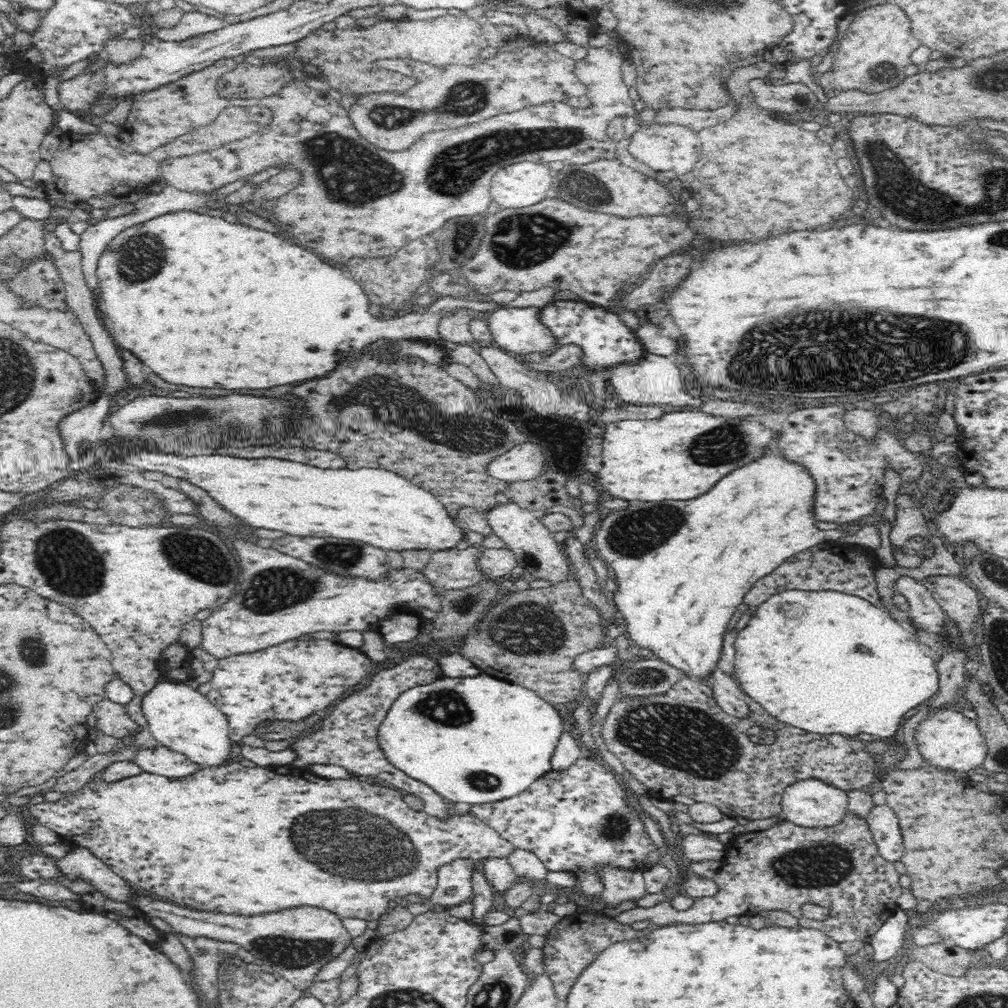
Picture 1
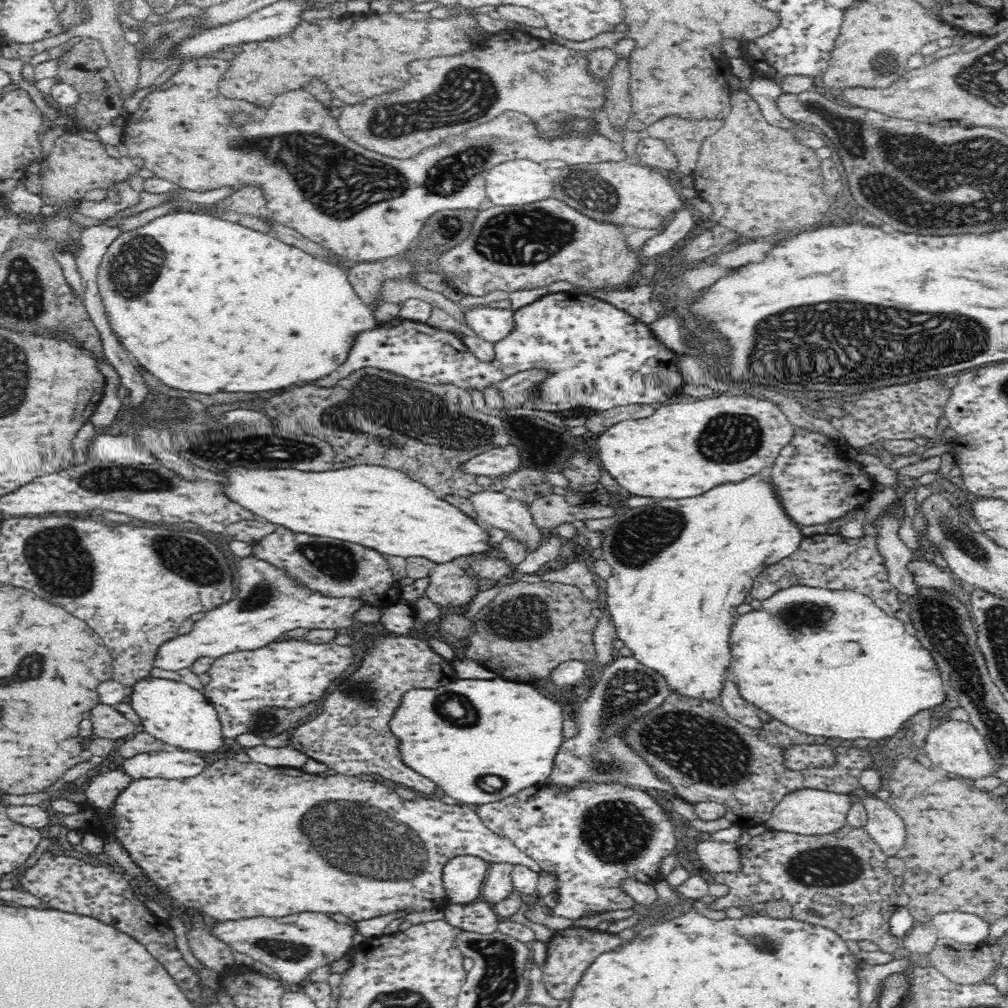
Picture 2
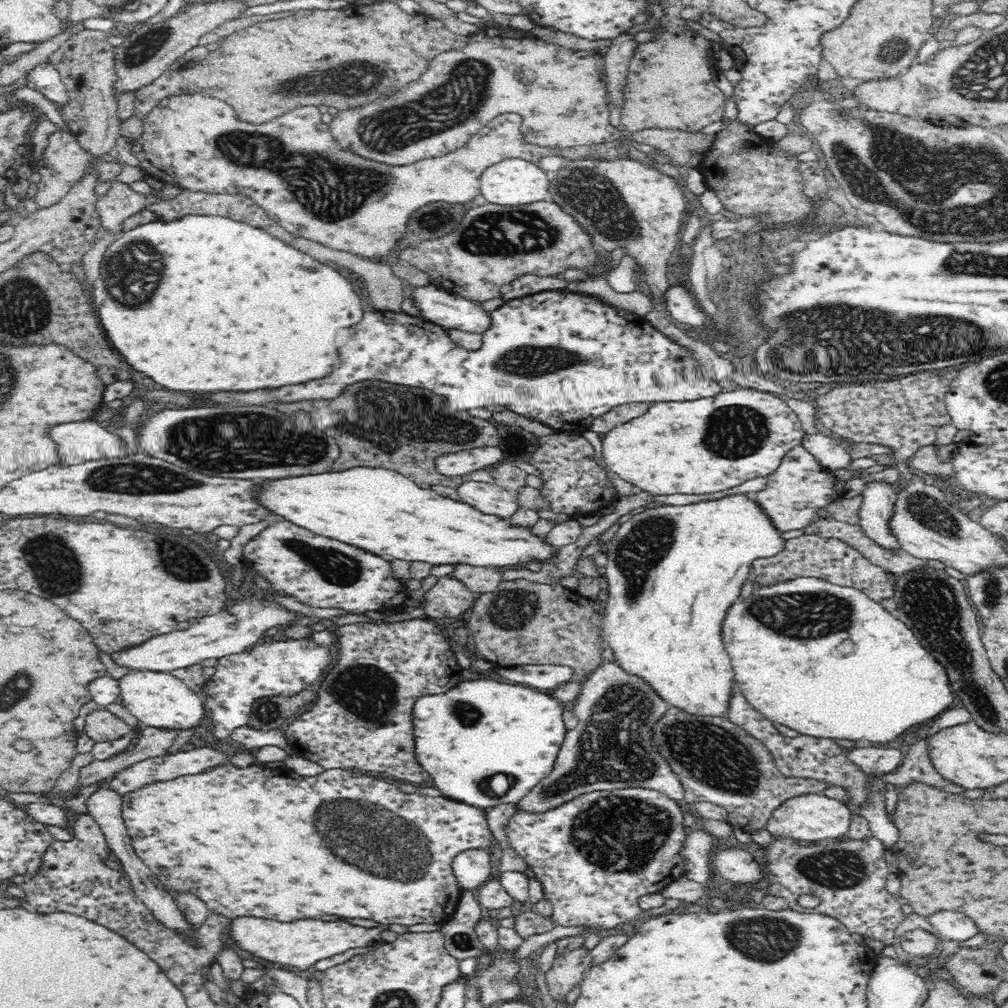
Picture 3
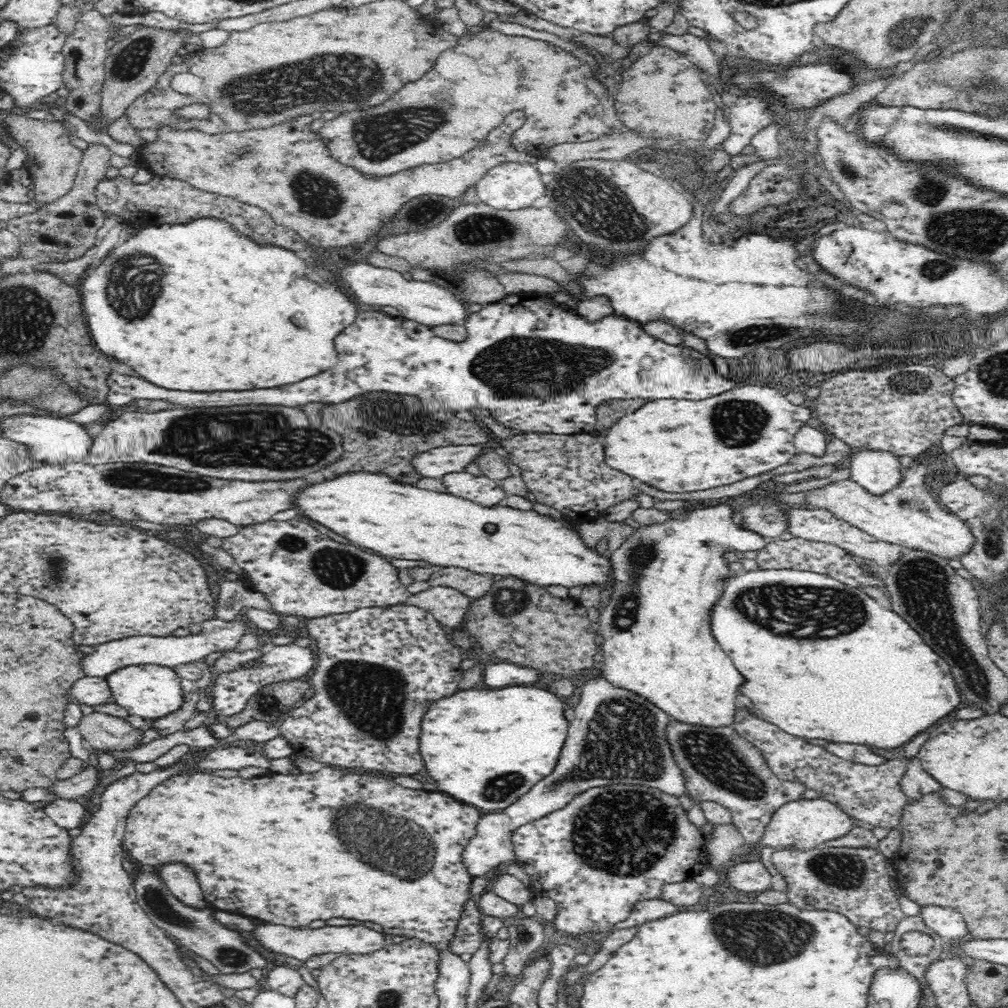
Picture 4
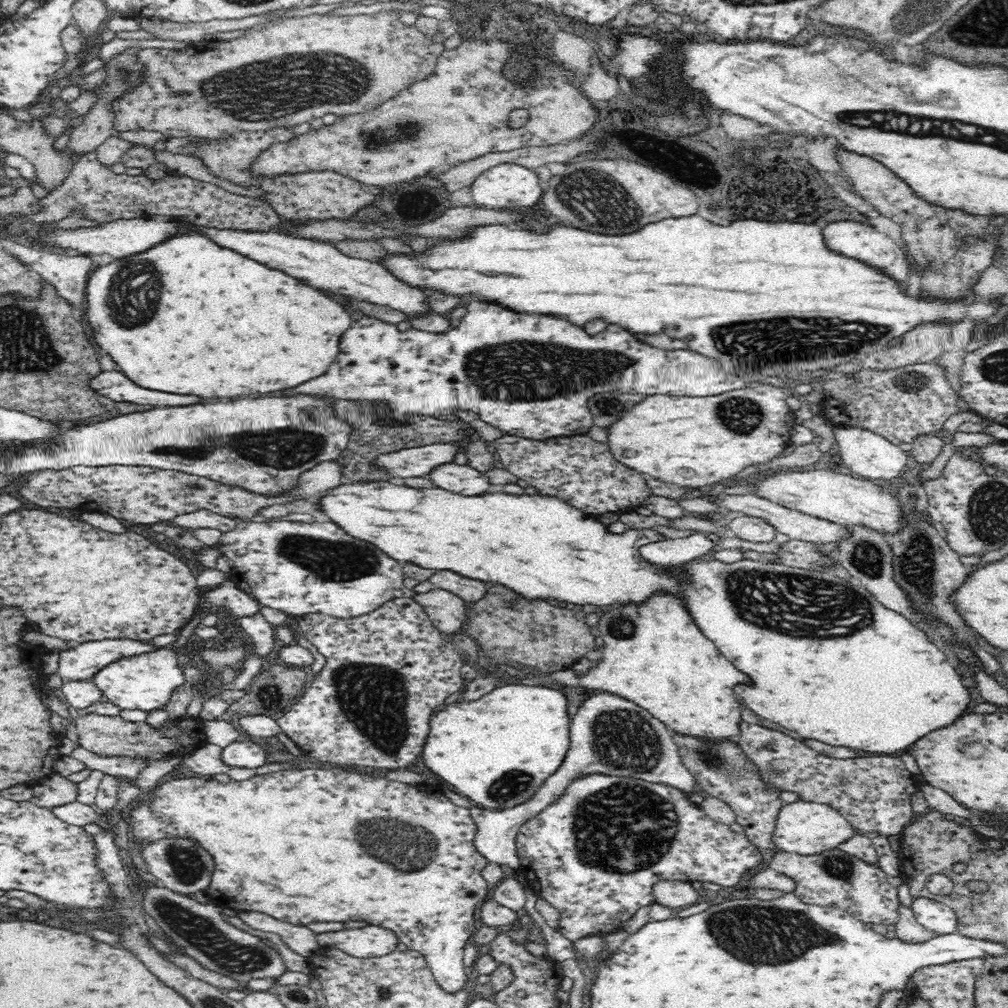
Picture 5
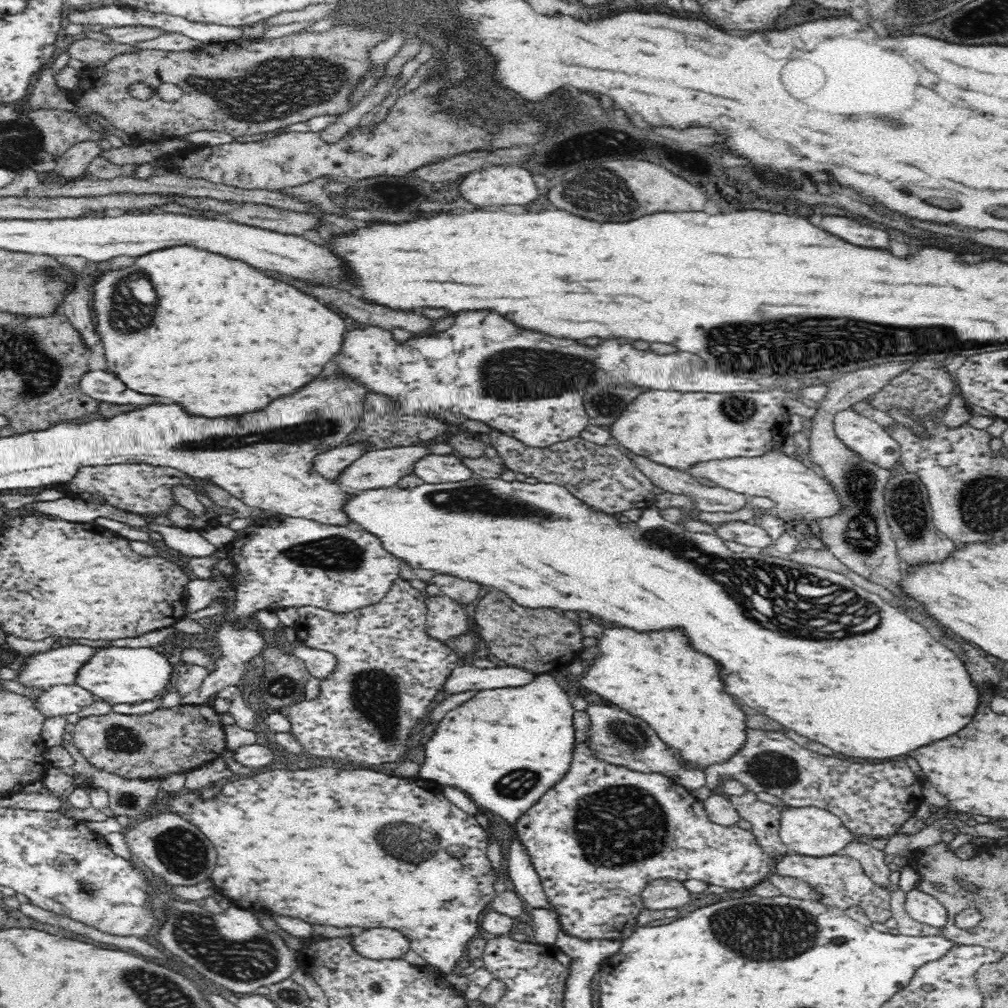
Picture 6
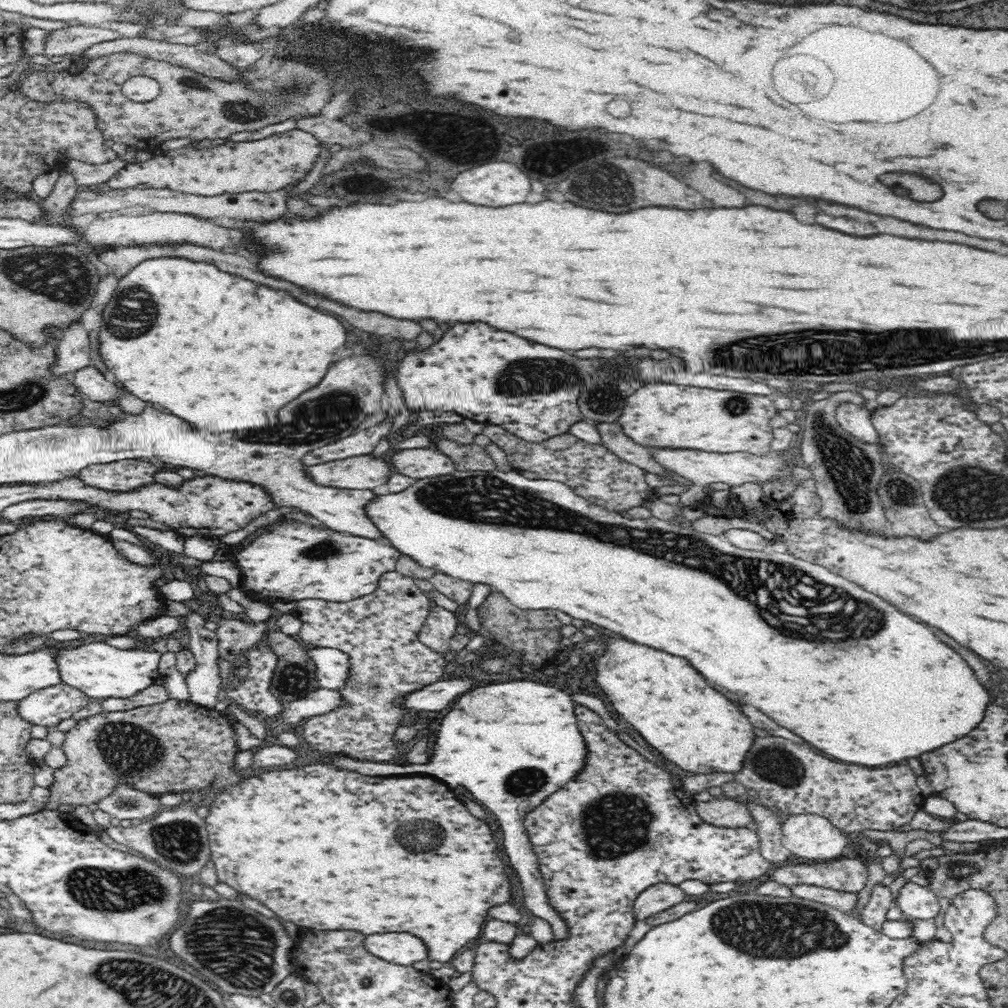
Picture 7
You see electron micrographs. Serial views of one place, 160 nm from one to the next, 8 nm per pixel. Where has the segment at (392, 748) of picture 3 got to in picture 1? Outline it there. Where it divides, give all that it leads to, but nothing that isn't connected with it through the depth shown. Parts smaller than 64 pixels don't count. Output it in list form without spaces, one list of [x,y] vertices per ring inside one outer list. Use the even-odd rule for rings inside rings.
[[[413,653],[403,662],[391,667],[381,667],[366,689],[347,697],[325,715],[326,718],[322,720],[322,726],[318,731],[298,740],[292,740],[291,748],[295,757],[290,765],[307,769],[308,766],[316,766],[316,764],[336,764],[345,768],[352,778],[376,776],[378,780],[400,791],[416,794],[424,802],[423,810],[426,815],[448,822],[450,818],[453,818],[453,815],[448,812],[448,804],[426,784],[411,779],[407,774],[392,766],[386,760],[376,740],[380,723],[384,721],[388,710],[402,692],[418,685],[430,684],[431,681],[437,680],[438,676],[442,676],[438,662],[420,653]]]

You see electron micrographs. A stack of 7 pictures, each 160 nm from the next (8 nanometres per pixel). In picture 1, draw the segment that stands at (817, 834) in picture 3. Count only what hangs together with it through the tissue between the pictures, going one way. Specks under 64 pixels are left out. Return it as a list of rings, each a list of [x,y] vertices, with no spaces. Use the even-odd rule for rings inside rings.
[[[810,777],[794,781],[784,789],[782,795],[782,812],[779,819],[794,822],[804,828],[826,828],[844,821],[844,815],[849,812],[847,792],[826,783],[818,777]]]

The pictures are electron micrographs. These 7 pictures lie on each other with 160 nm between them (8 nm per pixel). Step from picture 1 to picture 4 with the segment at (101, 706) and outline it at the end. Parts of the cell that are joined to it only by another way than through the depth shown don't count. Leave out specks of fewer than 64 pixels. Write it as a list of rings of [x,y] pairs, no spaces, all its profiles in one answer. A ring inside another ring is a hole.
[[[93,709],[93,714],[86,714],[80,720],[77,728],[83,738],[85,745],[92,749],[102,751],[128,751],[138,747],[138,742],[143,734],[142,730],[137,730],[126,720],[102,714],[96,709]]]

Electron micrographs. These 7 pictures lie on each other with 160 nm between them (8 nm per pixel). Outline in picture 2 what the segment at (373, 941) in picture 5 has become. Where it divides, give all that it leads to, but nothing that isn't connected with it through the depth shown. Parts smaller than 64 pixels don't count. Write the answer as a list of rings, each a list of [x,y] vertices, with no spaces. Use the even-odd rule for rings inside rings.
[[[298,912],[292,916],[280,916],[280,918],[250,918],[250,920],[224,920],[224,922],[214,922],[210,924],[212,934],[222,942],[230,945],[232,950],[244,953],[254,961],[272,968],[280,976],[285,984],[298,984],[302,986],[307,983],[309,974],[316,968],[330,964],[345,956],[345,952],[352,946],[351,942],[356,927],[344,923],[338,923],[332,919],[332,916],[326,916],[322,912]]]

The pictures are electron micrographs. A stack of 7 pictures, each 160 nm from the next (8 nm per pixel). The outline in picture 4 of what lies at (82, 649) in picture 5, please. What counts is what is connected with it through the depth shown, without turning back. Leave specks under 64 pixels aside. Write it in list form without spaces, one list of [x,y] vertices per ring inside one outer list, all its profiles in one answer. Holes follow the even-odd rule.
[[[220,617],[210,618],[201,623],[202,630],[199,634],[190,633],[188,636],[135,636],[122,640],[101,644],[91,654],[85,654],[82,667],[85,668],[88,677],[108,677],[115,672],[122,671],[122,668],[152,664],[174,668],[187,662],[205,661],[206,656],[216,652],[230,652],[236,650],[240,638],[246,634],[246,624],[242,620],[234,619],[226,622]]]

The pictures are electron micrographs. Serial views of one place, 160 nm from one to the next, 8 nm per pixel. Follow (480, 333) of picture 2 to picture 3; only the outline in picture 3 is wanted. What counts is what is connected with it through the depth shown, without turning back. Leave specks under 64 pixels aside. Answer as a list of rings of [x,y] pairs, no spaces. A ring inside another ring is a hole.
[[[444,285],[418,286],[412,293],[422,311],[420,316],[446,330],[454,328],[482,335],[492,328],[491,312],[486,312],[480,303],[452,293]]]

